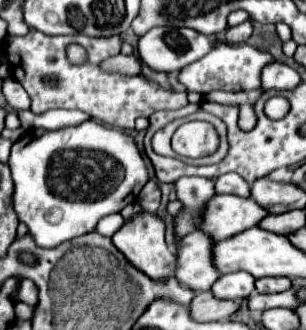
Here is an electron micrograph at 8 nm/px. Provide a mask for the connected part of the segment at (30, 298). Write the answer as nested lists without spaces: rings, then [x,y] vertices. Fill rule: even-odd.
[[[21,280],[19,292],[17,292],[17,300],[25,302],[29,306],[37,304],[37,288],[35,288],[35,284],[31,280]]]

